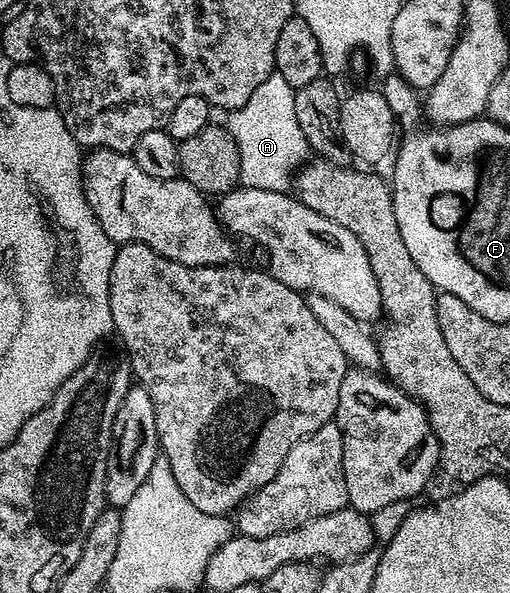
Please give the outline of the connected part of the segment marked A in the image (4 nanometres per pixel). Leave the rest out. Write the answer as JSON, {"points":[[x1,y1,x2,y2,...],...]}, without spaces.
{"points":[[273,73,250,95,242,108,227,115,226,128,238,144,240,180,250,188,287,191,293,185,294,175,309,157,308,141,298,128,298,112,294,112,295,90,282,76]]}

